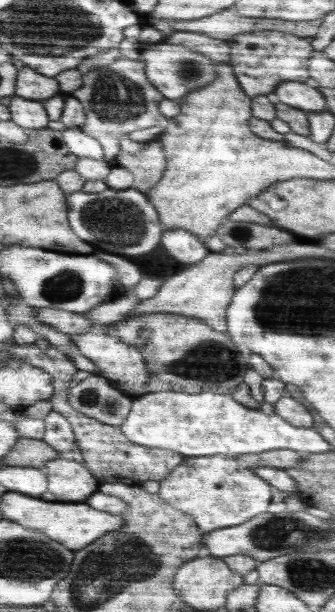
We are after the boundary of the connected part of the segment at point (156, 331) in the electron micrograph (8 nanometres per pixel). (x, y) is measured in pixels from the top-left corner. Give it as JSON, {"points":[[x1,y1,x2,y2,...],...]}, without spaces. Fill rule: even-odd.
{"points":[[170,312,140,314,122,323,109,324,103,332,137,347,150,369,146,391,201,392,214,390,231,394,244,382,248,362,240,357,238,345,226,332,212,329,206,322,187,315]]}

